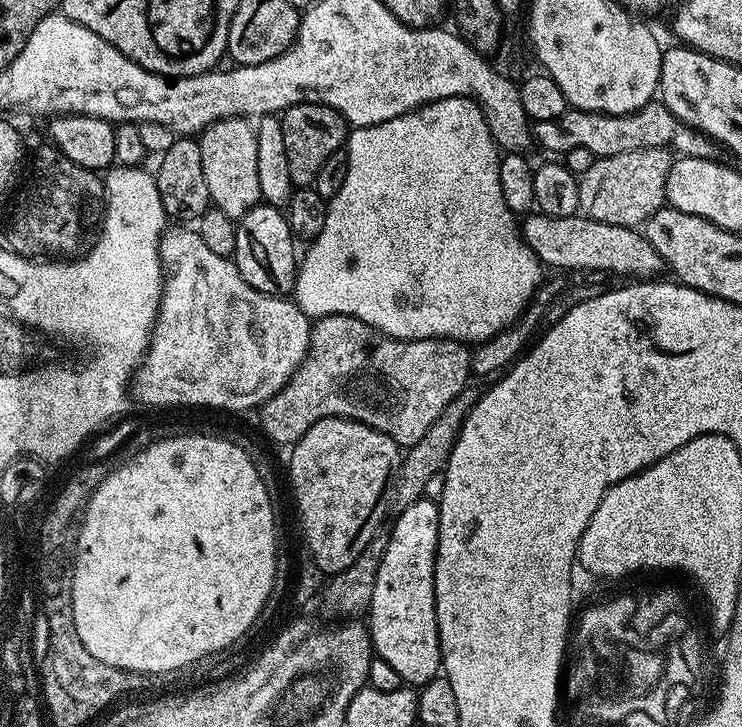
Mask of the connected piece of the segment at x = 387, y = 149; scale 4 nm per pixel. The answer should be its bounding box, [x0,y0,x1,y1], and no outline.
[294,96,542,346]

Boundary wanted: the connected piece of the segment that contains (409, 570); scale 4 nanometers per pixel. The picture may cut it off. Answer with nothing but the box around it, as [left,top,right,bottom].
[366,498,441,686]

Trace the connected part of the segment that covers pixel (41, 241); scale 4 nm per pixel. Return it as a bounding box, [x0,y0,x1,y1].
[4,148,104,258]

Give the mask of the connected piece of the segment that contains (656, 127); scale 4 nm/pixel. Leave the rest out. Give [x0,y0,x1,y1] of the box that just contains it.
[534,102,718,159]

